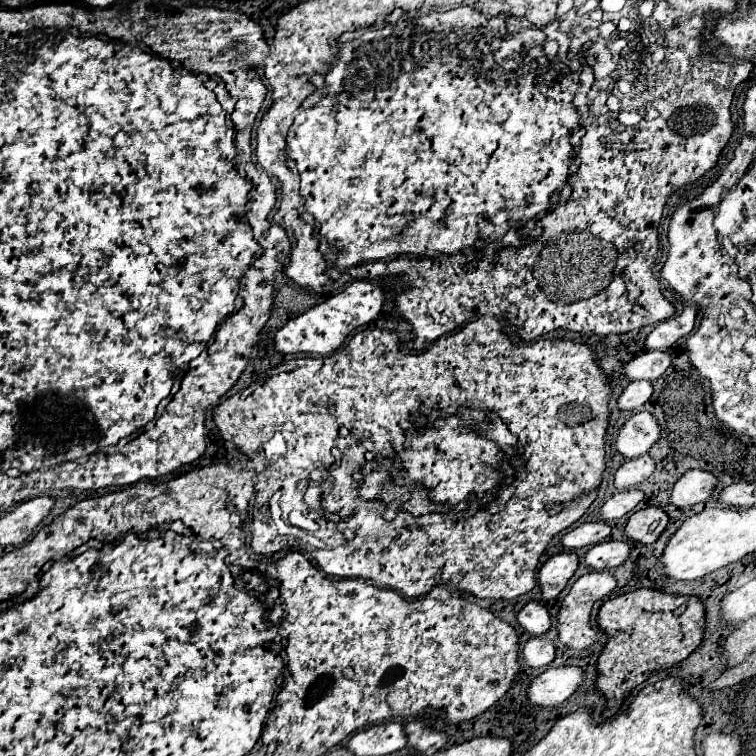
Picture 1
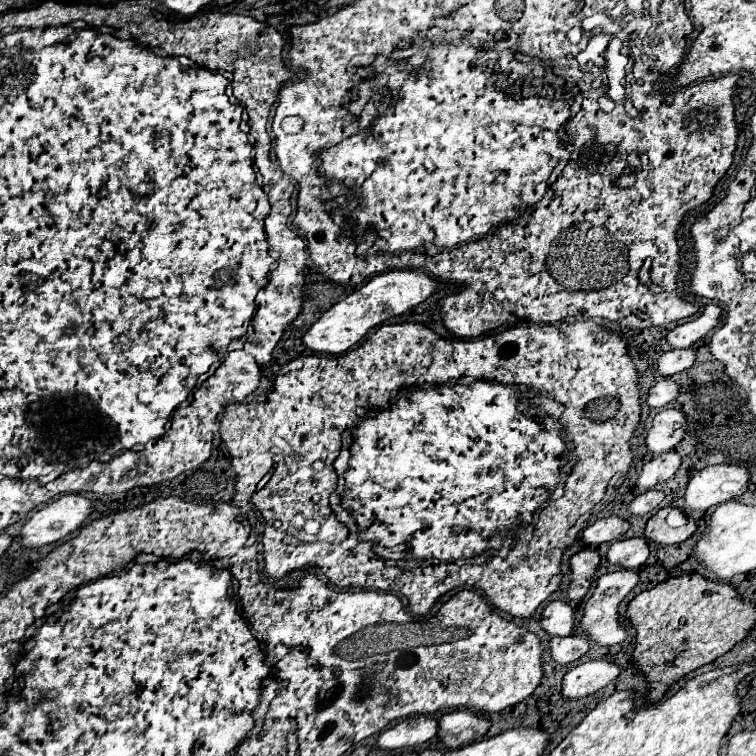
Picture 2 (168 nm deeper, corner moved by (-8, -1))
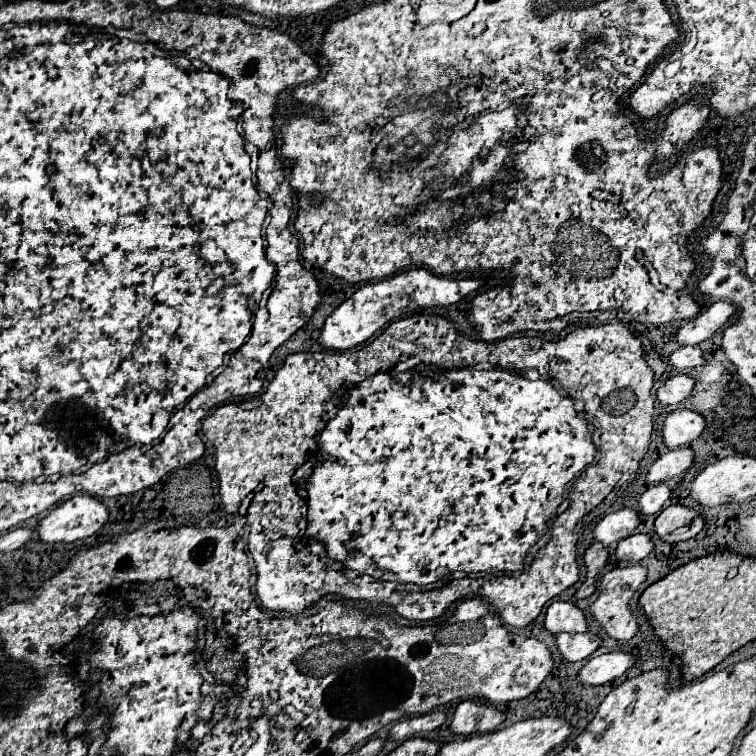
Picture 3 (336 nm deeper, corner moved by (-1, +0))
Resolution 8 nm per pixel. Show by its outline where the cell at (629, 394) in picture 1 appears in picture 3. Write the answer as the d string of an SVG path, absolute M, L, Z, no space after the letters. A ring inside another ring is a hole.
M679 374L679 376L673 376L669 378L659 390L657 390L657 398L663 406L667 404L679 404L683 402L685 398L691 396L693 392L693 386L695 386L695 380L687 374Z

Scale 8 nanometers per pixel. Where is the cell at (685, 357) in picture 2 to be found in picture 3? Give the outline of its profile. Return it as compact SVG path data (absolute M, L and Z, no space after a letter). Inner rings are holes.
M681 346L679 350L675 350L669 356L669 364L679 368L679 370L687 370L687 368L697 368L705 364L703 358L703 350L699 346Z

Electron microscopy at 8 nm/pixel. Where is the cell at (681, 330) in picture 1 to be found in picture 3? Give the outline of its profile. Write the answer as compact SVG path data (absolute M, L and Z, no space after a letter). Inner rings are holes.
M715 302L709 306L709 310L697 314L697 318L689 320L679 332L677 342L679 344L701 344L703 340L711 338L723 324L729 322L729 318L735 314L735 306L729 302Z

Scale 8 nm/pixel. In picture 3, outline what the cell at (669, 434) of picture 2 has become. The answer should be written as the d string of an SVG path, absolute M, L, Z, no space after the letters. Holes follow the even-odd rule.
M677 410L665 418L663 438L667 448L689 446L705 430L705 418L693 410Z

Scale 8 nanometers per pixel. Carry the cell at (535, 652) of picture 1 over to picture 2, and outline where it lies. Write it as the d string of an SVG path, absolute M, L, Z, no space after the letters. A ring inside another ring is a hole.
M568 635L568 637L550 639L550 655L560 665L568 665L568 663L580 659L586 651L588 651L588 641L584 637Z

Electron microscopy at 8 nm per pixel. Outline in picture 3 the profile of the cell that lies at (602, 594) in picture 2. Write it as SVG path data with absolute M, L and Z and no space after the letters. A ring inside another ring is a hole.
M635 564L635 566L627 566L627 568L613 568L611 572L607 572L601 582L599 582L599 588L601 588L601 594L599 598L593 602L591 606L591 612L593 612L593 618L603 626L605 634L609 634L611 638L615 640L631 640L637 632L639 632L639 622L637 618L633 616L631 608L629 608L629 600L631 596L635 594L635 590L647 580L647 568Z

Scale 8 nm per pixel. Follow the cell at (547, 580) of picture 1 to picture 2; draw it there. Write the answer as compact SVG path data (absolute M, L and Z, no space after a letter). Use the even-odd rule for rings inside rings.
M582 549L580 553L576 553L572 559L570 559L570 573L572 573L572 581L566 589L568 593L568 599L572 601L578 601L586 595L590 583L592 583L592 577L596 573L600 565L600 555L596 551L590 551L590 549Z

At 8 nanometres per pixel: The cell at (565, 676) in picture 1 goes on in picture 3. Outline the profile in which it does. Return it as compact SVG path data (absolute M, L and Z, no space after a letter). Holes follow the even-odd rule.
M609 652L601 656L593 656L581 670L579 670L579 680L583 684L599 686L613 682L621 674L625 674L631 666L637 664L637 656L629 652Z

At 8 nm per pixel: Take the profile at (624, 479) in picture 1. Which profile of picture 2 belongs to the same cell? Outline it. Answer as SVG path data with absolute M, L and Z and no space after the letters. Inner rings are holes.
M676 451L662 453L642 467L638 481L636 481L636 487L642 491L648 491L654 485L670 479L678 471L678 467L680 467L680 455Z

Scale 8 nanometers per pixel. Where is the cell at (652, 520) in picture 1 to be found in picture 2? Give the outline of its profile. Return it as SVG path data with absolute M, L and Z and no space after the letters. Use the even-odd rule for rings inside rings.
M664 507L664 509L658 509L646 523L646 529L644 529L644 537L648 541L654 541L654 543L660 543L660 545L674 545L674 543L682 543L684 539L688 539L694 531L696 531L696 523L690 519L688 525L684 527L678 527L678 529L672 529L666 525L666 515L670 513L670 507Z

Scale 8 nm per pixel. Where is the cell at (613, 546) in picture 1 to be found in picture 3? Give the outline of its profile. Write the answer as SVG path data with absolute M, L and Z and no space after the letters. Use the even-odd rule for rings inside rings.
M633 534L619 542L615 554L619 560L625 560L625 562L633 560L637 564L639 560L647 558L651 554L651 550L653 550L653 542L647 534Z

